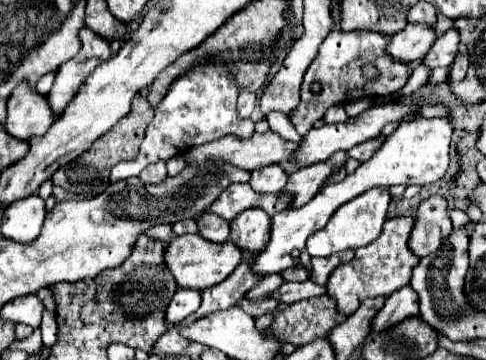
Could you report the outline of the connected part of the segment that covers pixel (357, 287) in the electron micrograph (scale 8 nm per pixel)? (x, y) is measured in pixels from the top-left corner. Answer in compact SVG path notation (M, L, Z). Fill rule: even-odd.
M398 216L398 218L388 218L384 222L382 236L374 242L368 244L366 248L358 248L354 258L346 264L340 264L328 278L326 290L328 296L332 296L338 302L338 312L344 316L350 316L356 312L358 302L366 298L376 298L376 296L390 296L392 292L400 290L410 282L412 268L418 264L418 256L414 256L408 250L408 236L410 228L414 226L412 216Z

